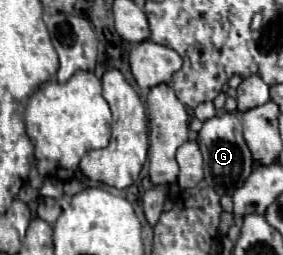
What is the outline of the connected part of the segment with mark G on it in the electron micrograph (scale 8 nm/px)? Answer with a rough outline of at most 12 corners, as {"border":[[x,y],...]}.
{"border":[[231,112],[203,122],[205,182],[223,194],[251,174],[251,152]]}

